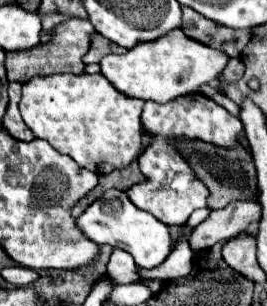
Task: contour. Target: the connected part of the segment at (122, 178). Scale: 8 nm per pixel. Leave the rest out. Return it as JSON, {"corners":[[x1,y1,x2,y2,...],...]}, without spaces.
{"corners":[[131,163,131,167,127,169,121,169,121,171,113,171,109,175,101,175,99,177,99,185,89,193,85,195,71,211,73,211,73,217,79,217,95,199,99,199,107,189,121,189,121,191,127,191,133,183,141,183,143,181,143,173,139,171,137,163]]}

